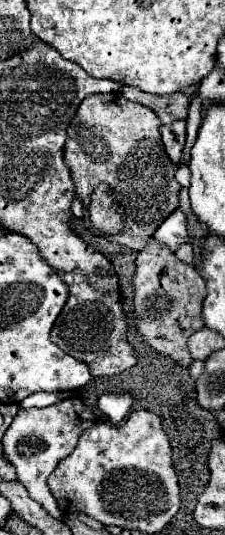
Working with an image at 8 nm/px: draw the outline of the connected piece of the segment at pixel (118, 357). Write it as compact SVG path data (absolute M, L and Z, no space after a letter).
M57 271L57 273L69 285L69 301L53 325L51 341L57 343L65 353L87 363L95 377L119 375L121 371L133 367L137 361L133 347L127 343L127 323L119 301L119 293L113 295L99 293L85 281L85 277L79 271L73 273Z

